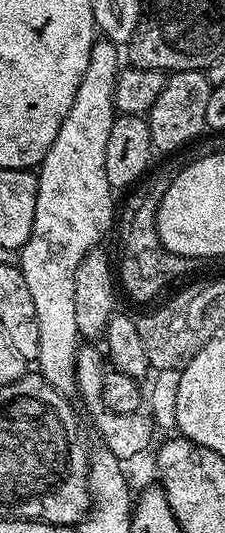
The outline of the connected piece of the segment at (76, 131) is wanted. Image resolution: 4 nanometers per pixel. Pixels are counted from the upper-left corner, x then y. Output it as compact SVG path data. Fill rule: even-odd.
M105 37L95 38L88 69L80 81L80 89L76 89L72 109L68 109L68 117L64 117L60 133L56 133L56 141L52 141L52 149L48 149L37 168L36 217L32 217L32 231L20 252L24 281L28 281L32 302L36 304L36 325L40 325L36 371L48 381L48 385L52 385L52 389L67 397L73 396L78 390L76 365L80 336L76 329L76 269L80 269L80 261L84 261L88 252L101 244L98 242L109 233L110 226L116 223L115 192L108 181L108 169L104 169L104 145L108 145L108 133L112 133L116 118L114 82L120 70L118 51L119 44L111 43Z

